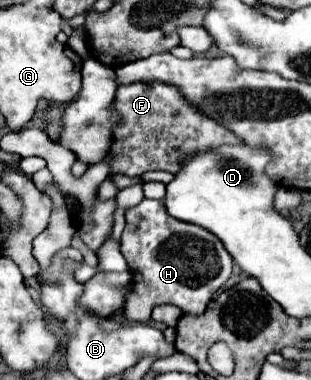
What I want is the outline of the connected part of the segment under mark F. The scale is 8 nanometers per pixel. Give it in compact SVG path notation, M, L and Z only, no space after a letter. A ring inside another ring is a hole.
M131 83L121 85L115 93L113 109L121 115L121 121L113 127L113 145L109 149L111 173L123 173L139 177L145 171L163 169L177 173L185 155L193 151L205 151L219 147L221 143L237 143L239 139L225 131L217 121L201 115L189 105L183 95L165 83Z

